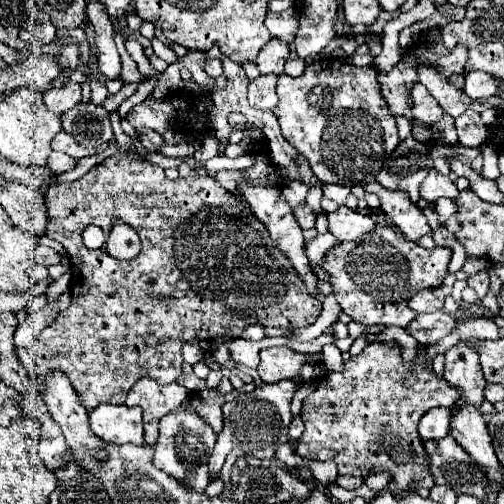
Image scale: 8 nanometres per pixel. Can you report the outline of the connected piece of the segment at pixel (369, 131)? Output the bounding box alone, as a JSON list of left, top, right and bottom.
[274,60,398,186]

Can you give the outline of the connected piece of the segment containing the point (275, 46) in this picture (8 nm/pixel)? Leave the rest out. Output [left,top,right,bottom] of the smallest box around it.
[256,38,290,76]

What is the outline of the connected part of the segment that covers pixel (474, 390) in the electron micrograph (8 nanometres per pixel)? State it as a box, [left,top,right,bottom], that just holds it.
[444,344,486,414]

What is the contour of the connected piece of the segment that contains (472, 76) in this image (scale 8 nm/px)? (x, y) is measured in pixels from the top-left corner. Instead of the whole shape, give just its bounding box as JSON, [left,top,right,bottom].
[464,72,498,98]

